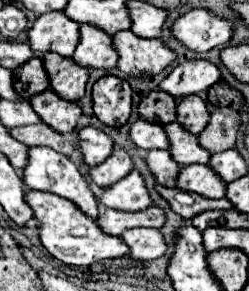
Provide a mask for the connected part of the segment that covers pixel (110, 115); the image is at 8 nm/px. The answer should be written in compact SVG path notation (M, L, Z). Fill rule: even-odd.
M104 76L94 84L92 90L94 112L100 122L108 126L124 126L132 112L132 88L118 76ZM116 84L122 84L124 92L118 94Z

